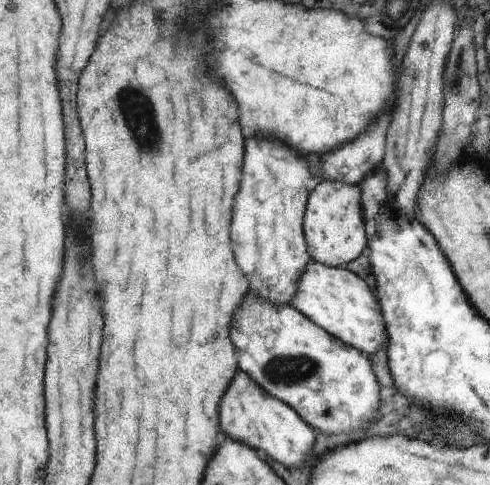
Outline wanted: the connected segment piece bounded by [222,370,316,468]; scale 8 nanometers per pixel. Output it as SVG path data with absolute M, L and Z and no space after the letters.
M241 370L229 386L226 402L222 402L222 430L228 434L228 438L244 442L246 446L253 447L288 468L302 464L302 460L313 454L316 445L313 428L304 424L292 407L264 391Z

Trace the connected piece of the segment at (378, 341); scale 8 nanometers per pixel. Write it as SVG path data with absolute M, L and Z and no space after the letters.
M311 261L301 278L299 293L292 301L302 315L339 338L348 346L356 347L366 356L374 356L378 348L387 348L389 330L385 324L381 303L374 297L368 283L345 268L330 267Z

